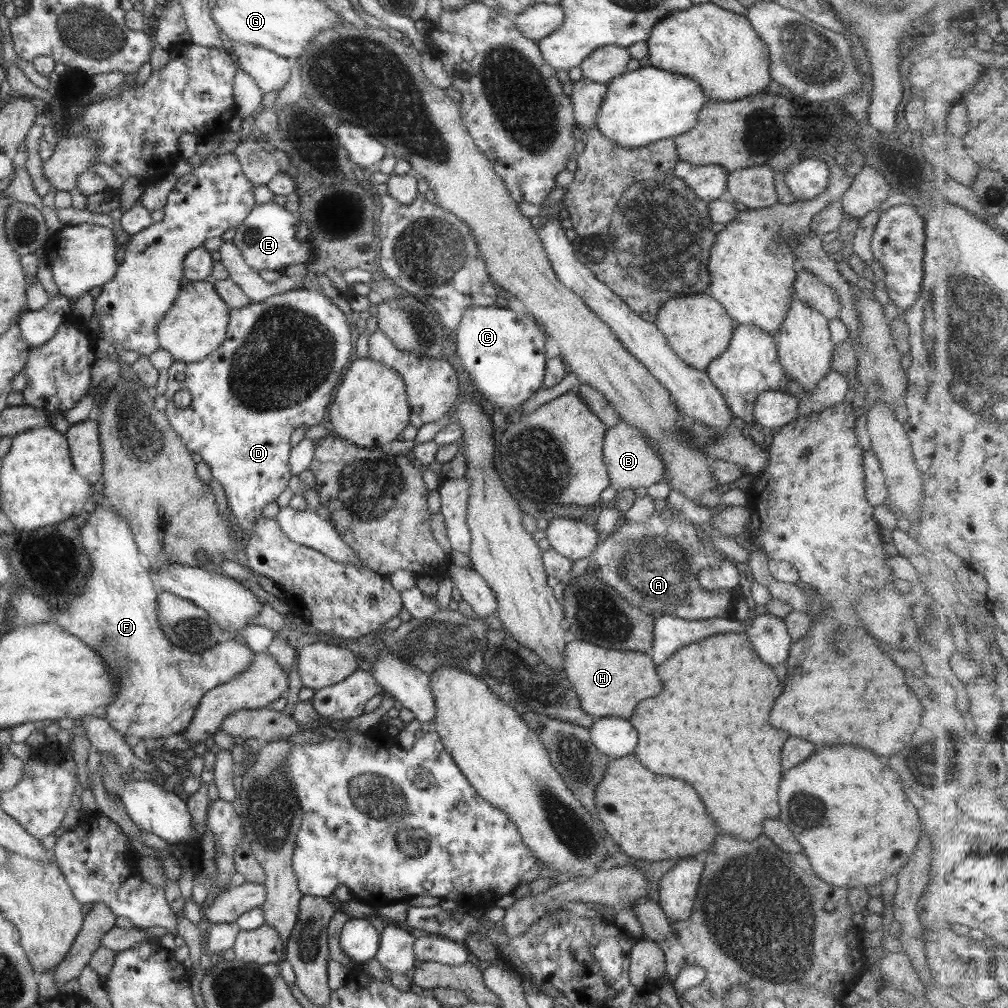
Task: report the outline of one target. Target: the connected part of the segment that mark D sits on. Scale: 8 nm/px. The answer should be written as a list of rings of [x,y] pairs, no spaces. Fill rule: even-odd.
[[[305,287],[304,289],[290,290],[282,292],[266,298],[263,302],[251,303],[247,308],[241,307],[231,310],[229,326],[227,327],[226,340],[216,348],[216,351],[206,356],[206,358],[193,362],[185,363],[182,361],[174,361],[169,370],[168,389],[165,391],[167,406],[165,415],[168,418],[170,426],[176,430],[181,436],[184,444],[192,453],[200,454],[202,461],[210,467],[213,478],[222,484],[226,497],[228,512],[235,524],[236,530],[243,541],[249,538],[254,532],[254,524],[258,518],[262,518],[262,510],[269,502],[276,502],[280,493],[289,488],[289,482],[293,474],[290,472],[290,435],[296,428],[300,426],[316,426],[324,422],[324,416],[328,412],[328,403],[332,400],[332,392],[334,388],[342,382],[344,373],[347,371],[350,362],[350,354],[352,354],[352,334],[345,316],[331,300],[319,290],[319,288]],[[186,389],[191,394],[191,404],[184,408],[176,408],[173,404],[173,396],[176,391]]]

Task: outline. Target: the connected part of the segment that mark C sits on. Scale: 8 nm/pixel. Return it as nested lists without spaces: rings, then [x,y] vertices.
[[[471,307],[464,312],[462,321],[460,322],[460,325],[458,325],[458,330],[456,330],[456,336],[458,356],[463,362],[463,366],[466,369],[466,372],[468,372],[470,375],[472,383],[474,386],[476,385],[477,391],[480,392],[480,394],[483,394],[484,398],[496,408],[500,407],[502,409],[508,409],[510,407],[517,407],[519,404],[526,402],[530,396],[532,396],[533,392],[541,389],[547,368],[546,350],[544,349],[544,342],[546,342],[547,334],[530,315],[527,315],[523,311],[512,311],[509,307]]]

